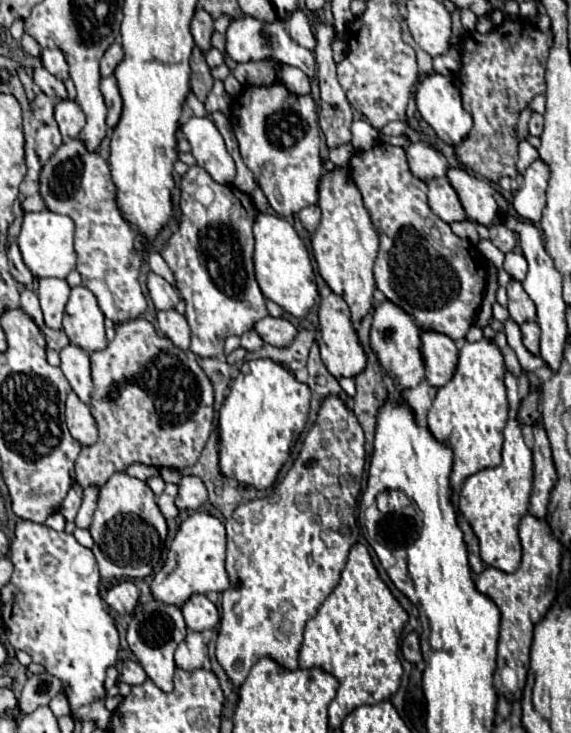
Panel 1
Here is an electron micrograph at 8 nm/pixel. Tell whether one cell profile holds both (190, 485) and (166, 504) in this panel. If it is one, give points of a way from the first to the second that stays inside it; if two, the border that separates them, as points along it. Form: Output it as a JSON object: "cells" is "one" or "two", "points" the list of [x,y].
{"cells":"two","points":[[177,484],[178,495],[176,496],[175,503],[179,511]]}

